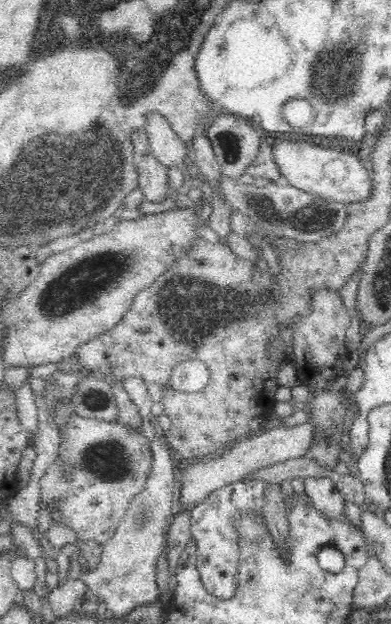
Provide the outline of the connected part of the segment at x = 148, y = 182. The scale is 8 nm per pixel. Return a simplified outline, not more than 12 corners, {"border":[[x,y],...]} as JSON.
{"border":[[153,154],[136,164],[147,201],[177,199],[168,186],[168,167]]}

